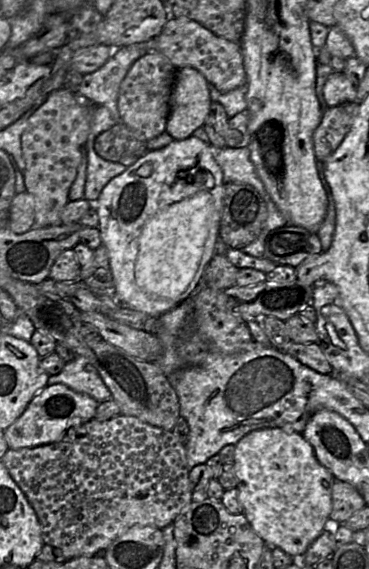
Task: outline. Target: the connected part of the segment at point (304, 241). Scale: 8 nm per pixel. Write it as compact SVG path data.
M286 225L268 234L263 258L296 268L321 252L321 243L316 233L302 227Z

